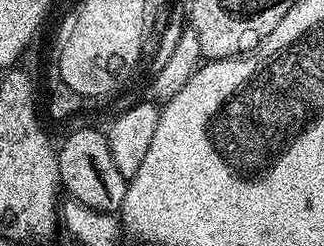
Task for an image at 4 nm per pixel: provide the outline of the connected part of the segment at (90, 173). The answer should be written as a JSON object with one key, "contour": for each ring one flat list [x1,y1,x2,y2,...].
{"contour":[[78,129,63,139,57,146,58,166,60,167,61,188,66,189,71,198,96,211,117,214,124,203,128,178,120,175,116,159,108,147,105,132,98,129]]}

